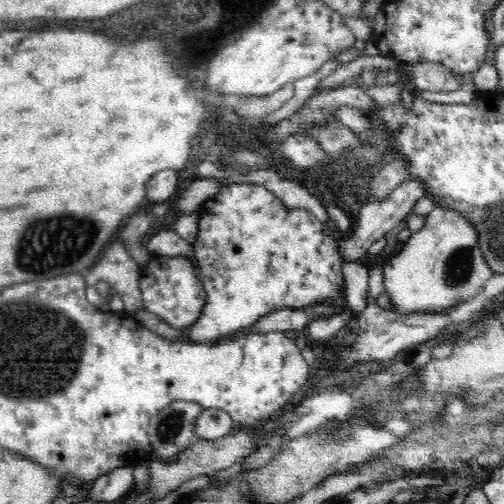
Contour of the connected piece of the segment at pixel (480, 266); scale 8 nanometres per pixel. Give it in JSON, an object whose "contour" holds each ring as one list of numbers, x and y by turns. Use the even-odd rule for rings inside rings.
{"contour":[[434,208,426,214,426,226,412,234,408,244,396,254,392,260,388,260,384,267,384,286,386,294,396,304,398,312,434,312,446,313,458,308,458,306,470,302,477,294,482,292,486,281,492,278,494,271,490,269,484,260,484,255,477,246,477,232,471,224,465,222,460,214,453,210]]}

